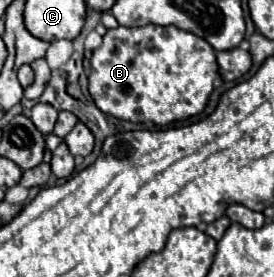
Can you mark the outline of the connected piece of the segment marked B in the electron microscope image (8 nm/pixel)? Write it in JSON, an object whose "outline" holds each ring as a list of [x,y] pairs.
{"outline":[[[119,26],[107,30],[103,44],[93,50],[89,94],[97,108],[109,116],[133,124],[153,122],[165,126],[203,112],[217,78],[215,50],[205,38],[177,26]]]}

